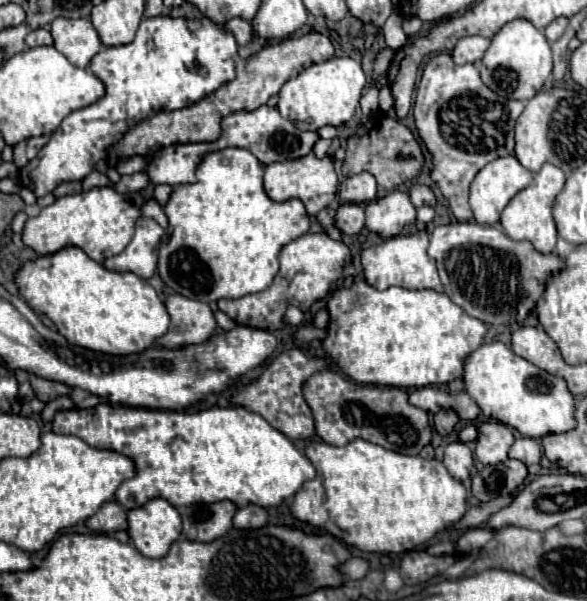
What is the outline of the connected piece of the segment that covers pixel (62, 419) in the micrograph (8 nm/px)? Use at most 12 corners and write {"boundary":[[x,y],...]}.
{"boundary":[[110,403],[54,433],[136,465],[114,499],[276,507],[316,471],[244,407]]}

